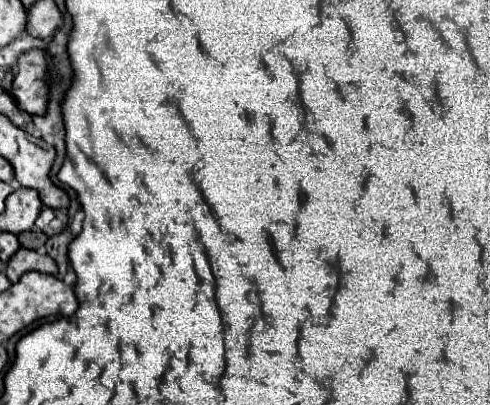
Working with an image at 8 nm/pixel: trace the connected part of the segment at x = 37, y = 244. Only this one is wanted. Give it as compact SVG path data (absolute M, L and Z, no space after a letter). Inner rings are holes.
M34 228L34 230L30 230L30 232L20 232L18 234L18 240L20 240L20 244L22 246L26 246L26 248L32 248L32 250L40 250L44 244L46 244L46 234L42 234L38 228Z

